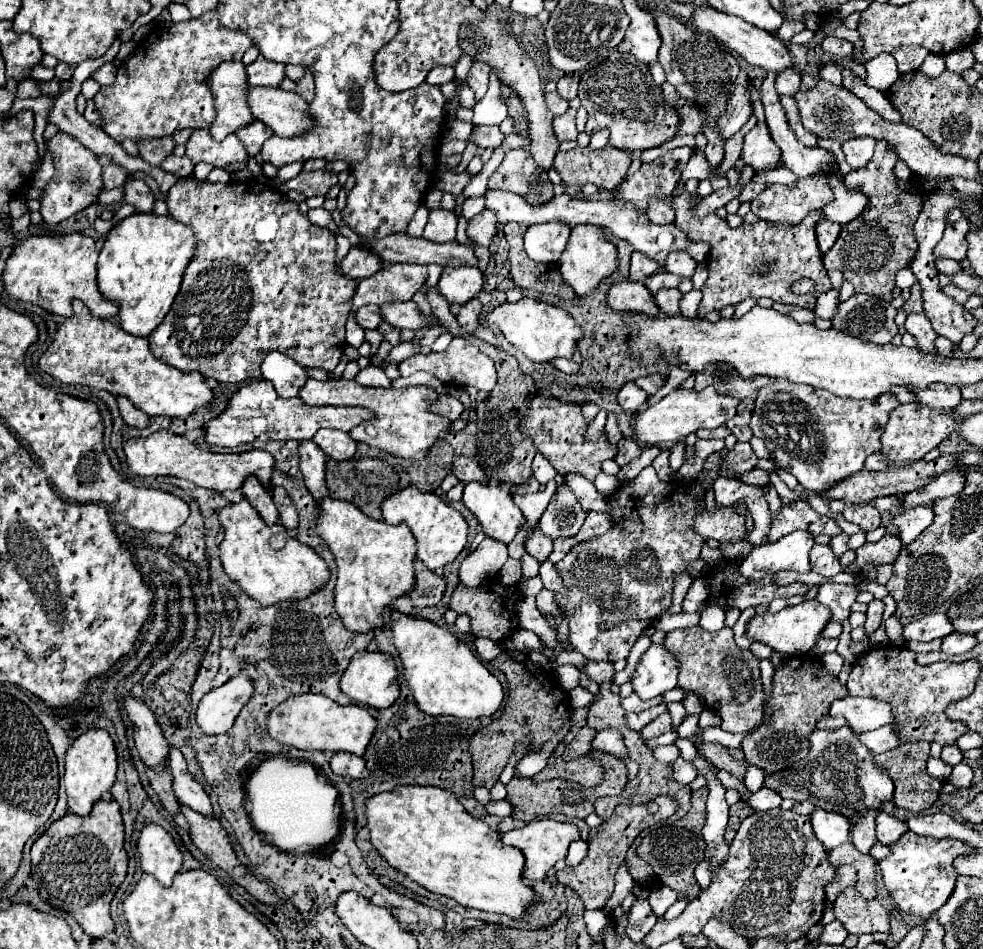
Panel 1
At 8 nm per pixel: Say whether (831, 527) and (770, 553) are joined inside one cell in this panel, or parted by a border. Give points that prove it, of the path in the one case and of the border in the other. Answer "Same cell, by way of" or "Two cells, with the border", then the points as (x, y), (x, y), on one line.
Two cells, with the border (768, 541), (772, 543), (777, 542), (783, 536), (792, 534), (797, 530), (806, 530), (813, 534), (814, 537)

